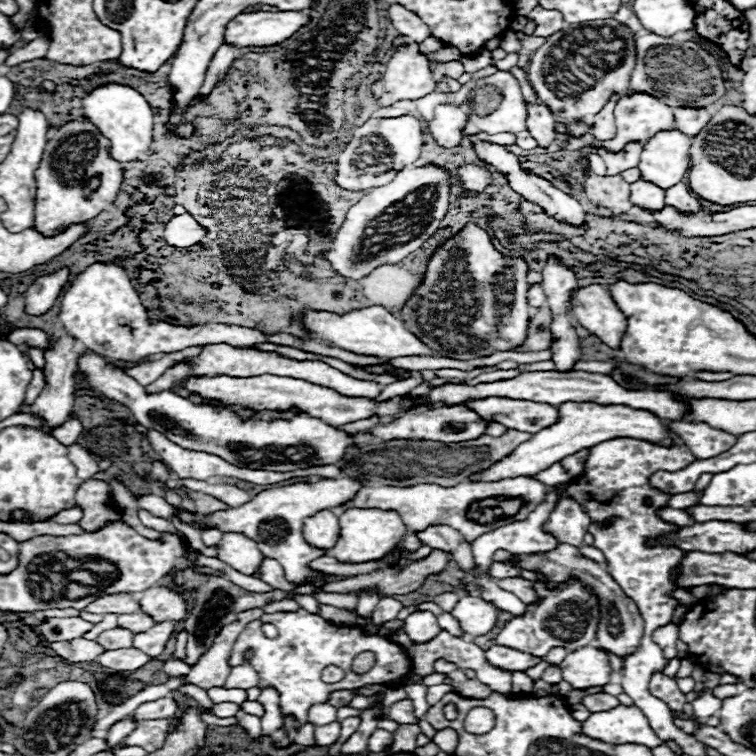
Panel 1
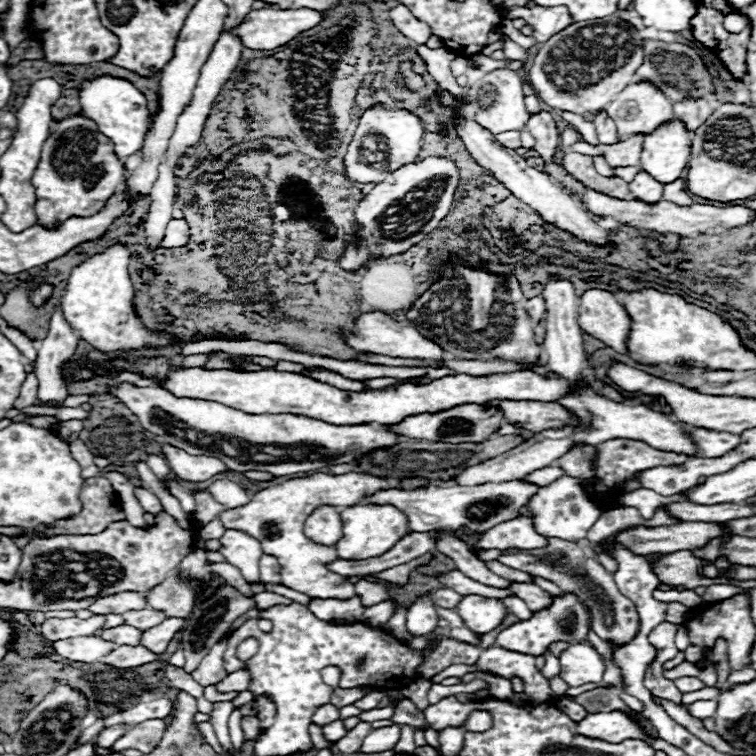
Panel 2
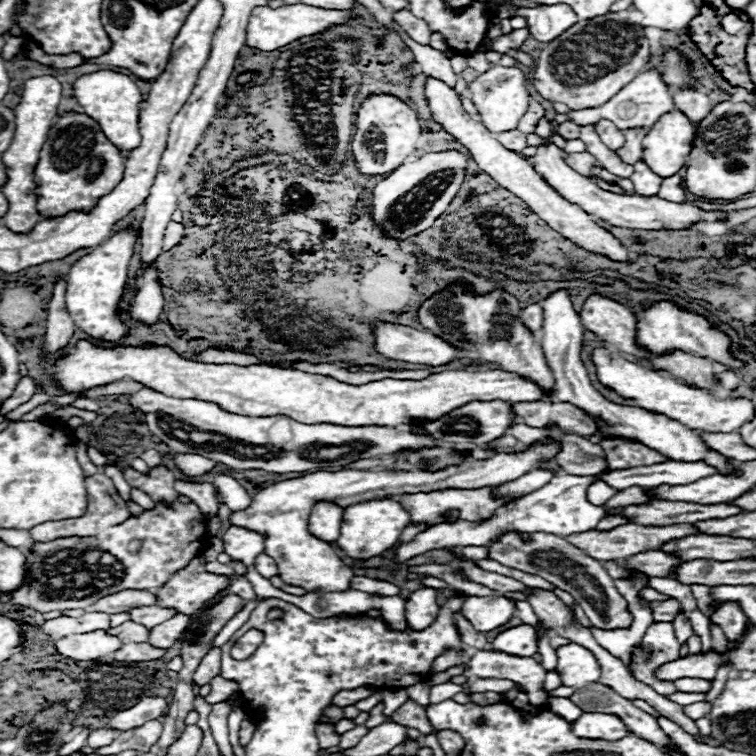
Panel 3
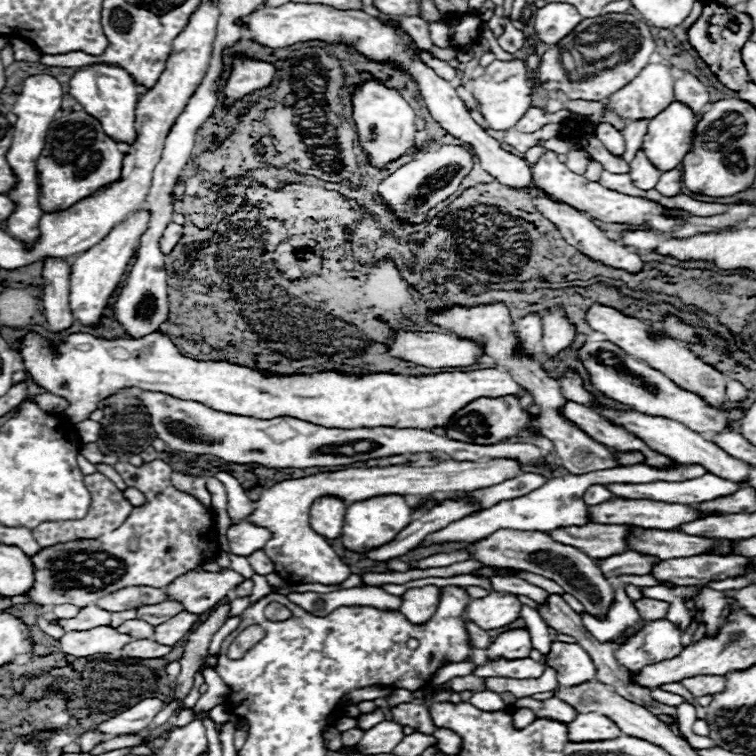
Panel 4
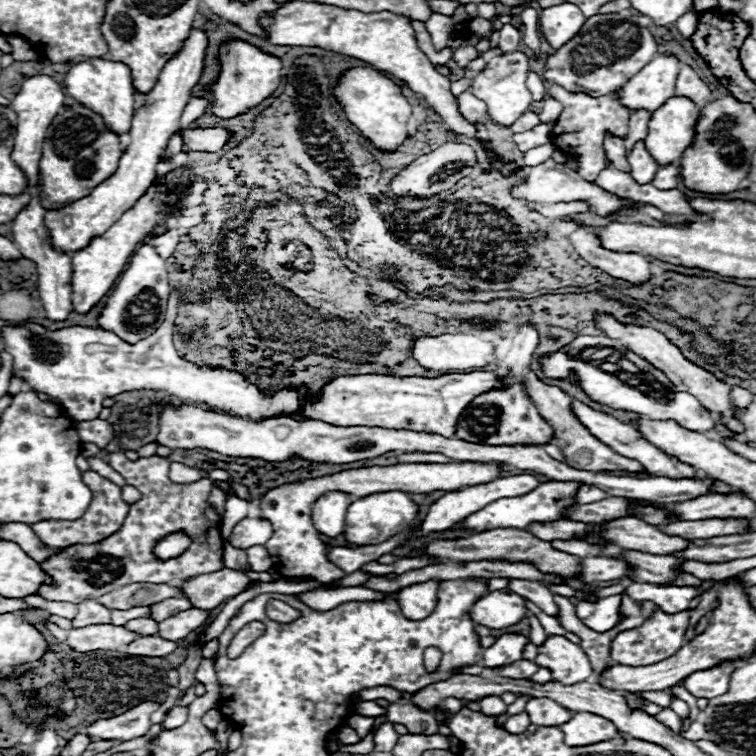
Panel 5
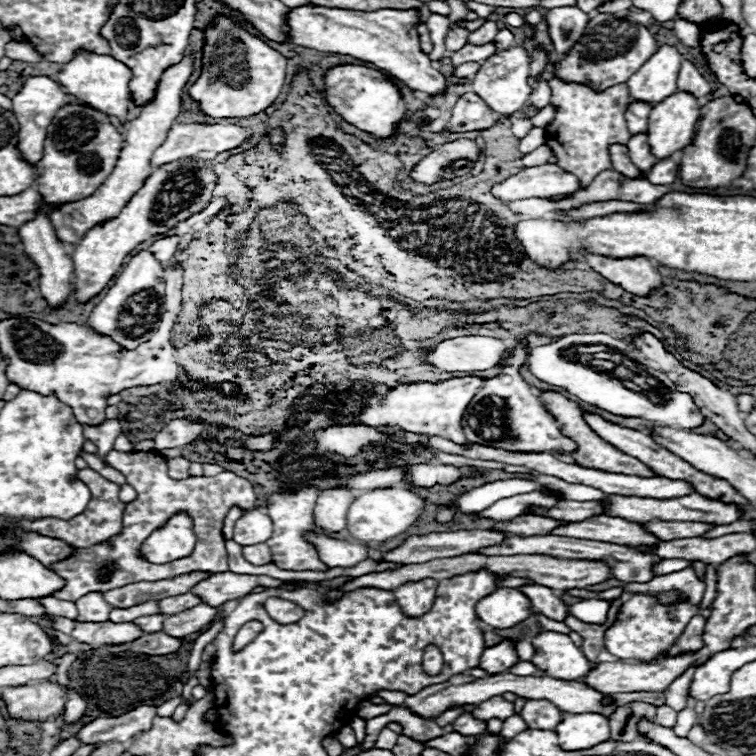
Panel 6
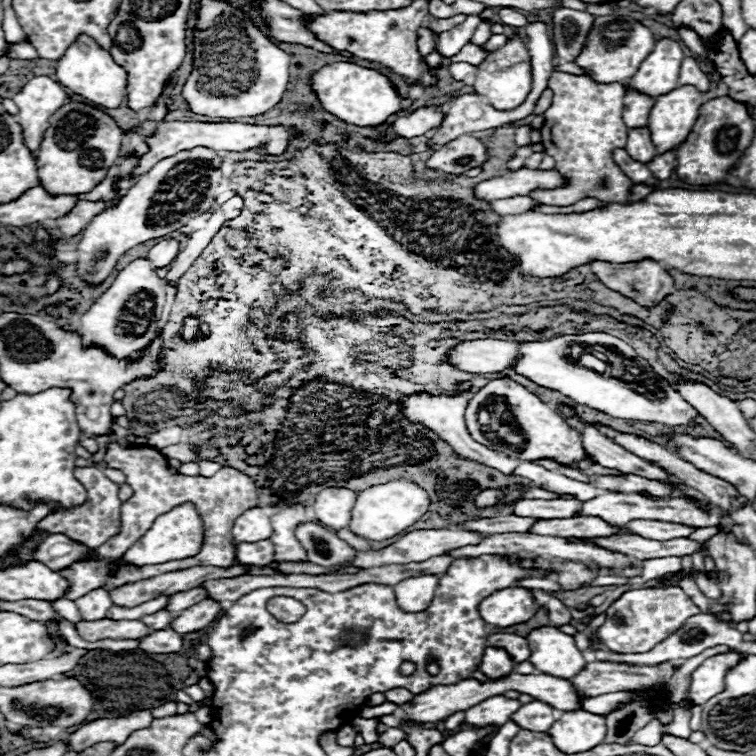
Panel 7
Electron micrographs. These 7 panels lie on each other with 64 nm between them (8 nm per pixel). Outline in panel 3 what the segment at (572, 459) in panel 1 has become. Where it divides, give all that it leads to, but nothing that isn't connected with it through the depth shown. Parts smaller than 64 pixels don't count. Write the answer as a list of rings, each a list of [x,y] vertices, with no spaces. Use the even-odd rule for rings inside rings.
[[[558,427],[545,428],[545,430],[547,436],[561,443],[561,451],[556,456],[556,462],[566,474],[594,476],[604,470],[606,462],[600,444],[592,444],[582,436],[566,433]]]

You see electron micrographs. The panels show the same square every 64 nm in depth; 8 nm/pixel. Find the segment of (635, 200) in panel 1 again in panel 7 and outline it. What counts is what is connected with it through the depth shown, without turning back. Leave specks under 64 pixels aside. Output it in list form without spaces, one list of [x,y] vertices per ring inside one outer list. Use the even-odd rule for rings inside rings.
[[[636,128],[628,130],[628,144],[626,152],[630,154],[632,160],[638,160],[640,164],[648,164],[656,156],[656,148],[650,140],[648,128]]]

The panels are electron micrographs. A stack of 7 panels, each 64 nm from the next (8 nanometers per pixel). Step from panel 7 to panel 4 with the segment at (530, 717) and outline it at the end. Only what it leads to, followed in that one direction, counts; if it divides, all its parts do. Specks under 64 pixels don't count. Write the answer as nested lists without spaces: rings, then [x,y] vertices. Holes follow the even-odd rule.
[[[530,696],[528,698],[518,698],[514,702],[514,708],[522,708],[522,706],[530,708],[536,714],[536,718],[548,716],[548,718],[554,718],[554,720],[570,722],[570,720],[574,720],[578,716],[578,712],[570,704],[566,704],[566,702],[558,700],[558,698],[548,698],[548,700],[534,700]]]

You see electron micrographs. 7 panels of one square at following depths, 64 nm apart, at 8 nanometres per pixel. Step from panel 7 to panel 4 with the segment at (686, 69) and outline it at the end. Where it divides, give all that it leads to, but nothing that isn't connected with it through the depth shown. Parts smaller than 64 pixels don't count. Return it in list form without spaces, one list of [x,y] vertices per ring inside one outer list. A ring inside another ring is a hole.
[[[684,72],[676,80],[674,100],[686,104],[694,114],[702,114],[702,112],[706,112],[710,96],[706,92],[706,86],[700,80],[696,80],[690,72]]]

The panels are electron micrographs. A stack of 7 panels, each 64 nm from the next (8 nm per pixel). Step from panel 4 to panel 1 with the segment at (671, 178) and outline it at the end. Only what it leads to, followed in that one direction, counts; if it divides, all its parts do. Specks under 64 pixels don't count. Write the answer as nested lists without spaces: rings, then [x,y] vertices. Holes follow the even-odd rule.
[[[682,182],[666,190],[666,204],[678,208],[678,212],[698,212],[698,208],[702,208],[702,204],[690,194],[690,190]]]

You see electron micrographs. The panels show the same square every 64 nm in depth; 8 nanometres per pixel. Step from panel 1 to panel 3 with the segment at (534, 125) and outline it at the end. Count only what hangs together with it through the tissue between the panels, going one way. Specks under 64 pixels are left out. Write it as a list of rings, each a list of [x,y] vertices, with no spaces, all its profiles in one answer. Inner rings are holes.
[[[544,116],[544,118],[540,118],[540,120],[536,122],[534,134],[536,134],[536,136],[540,136],[540,138],[544,138],[544,140],[548,140],[548,138],[552,138],[556,132],[554,132],[552,122],[550,122],[550,120]],[[548,142],[538,146],[536,156],[534,156],[534,168],[538,174],[542,174],[542,178],[554,188],[558,190],[566,200],[578,204],[584,212],[588,212],[592,218],[596,220],[606,220],[614,226],[622,226],[622,228],[642,228],[642,230],[686,230],[692,228],[694,224],[700,222],[716,222],[716,220],[724,220],[728,212],[724,210],[702,210],[698,206],[692,204],[676,204],[676,202],[668,202],[662,200],[658,196],[654,198],[646,198],[646,196],[620,196],[614,192],[606,192],[602,188],[598,188],[592,180],[576,174],[572,168],[568,168],[562,160],[562,150]]]

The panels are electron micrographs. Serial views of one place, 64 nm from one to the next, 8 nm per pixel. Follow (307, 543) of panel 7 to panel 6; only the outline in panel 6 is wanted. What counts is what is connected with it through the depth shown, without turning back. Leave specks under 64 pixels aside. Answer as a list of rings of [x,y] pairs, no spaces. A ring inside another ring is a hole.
[[[316,530],[308,536],[310,542],[316,544],[318,548],[318,556],[324,564],[328,564],[330,568],[338,566],[338,568],[352,568],[358,562],[368,558],[368,548],[356,542],[342,542],[342,540],[334,540],[328,538],[326,534],[318,534]]]

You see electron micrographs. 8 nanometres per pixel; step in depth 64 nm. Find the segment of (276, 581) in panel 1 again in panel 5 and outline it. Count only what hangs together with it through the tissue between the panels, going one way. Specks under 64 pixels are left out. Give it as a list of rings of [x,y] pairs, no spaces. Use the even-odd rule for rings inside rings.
[[[264,546],[248,548],[246,550],[246,560],[248,560],[248,564],[252,566],[254,572],[268,572],[274,566],[274,562],[270,560],[270,556],[268,556]]]

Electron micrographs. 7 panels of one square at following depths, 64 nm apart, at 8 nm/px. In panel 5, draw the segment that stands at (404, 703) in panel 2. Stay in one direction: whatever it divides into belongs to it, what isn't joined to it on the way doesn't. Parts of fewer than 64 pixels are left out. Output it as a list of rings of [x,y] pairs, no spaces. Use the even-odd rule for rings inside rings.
[[[400,702],[390,704],[388,714],[386,714],[384,720],[404,724],[410,734],[426,734],[426,736],[430,736],[430,734],[438,732],[438,722],[436,722],[434,714],[432,712],[422,712],[414,704],[400,704]]]

